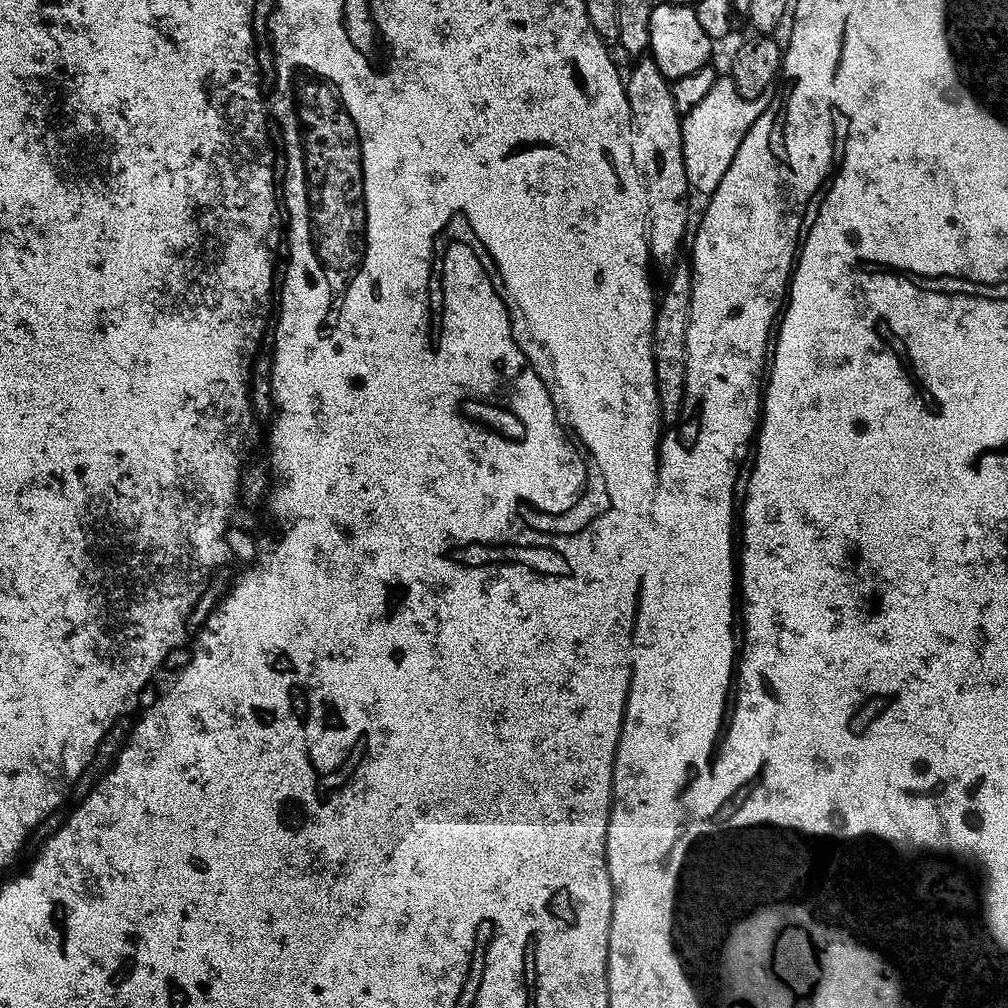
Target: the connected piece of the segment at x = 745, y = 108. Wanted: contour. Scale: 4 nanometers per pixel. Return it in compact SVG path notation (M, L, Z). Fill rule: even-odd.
M717 75L710 94L694 106L694 110L683 113L680 129L682 130L682 154L686 166L688 187L693 193L710 194L722 182L742 138L754 126L754 122L763 114L766 104L763 99L747 100L738 94L731 75Z

